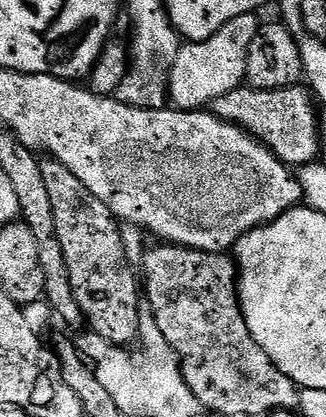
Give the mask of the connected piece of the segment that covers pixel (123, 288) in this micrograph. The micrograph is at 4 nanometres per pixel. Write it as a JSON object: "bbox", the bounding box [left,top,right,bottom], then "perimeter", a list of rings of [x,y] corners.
{"bbox":[40,159,141,346],"perimeter":[[[44,159],[40,163],[41,179],[45,181],[45,191],[49,196],[51,207],[51,226],[55,233],[55,241],[63,255],[63,262],[67,267],[69,286],[73,292],[73,298],[77,300],[77,306],[81,308],[86,327],[94,335],[107,340],[108,344],[127,346],[135,336],[135,306],[141,290],[137,285],[137,276],[127,269],[127,254],[123,250],[123,242],[119,238],[116,227],[117,221],[111,215],[110,210],[101,202],[101,198],[93,198],[85,186],[65,166],[61,166],[56,160]]]}

